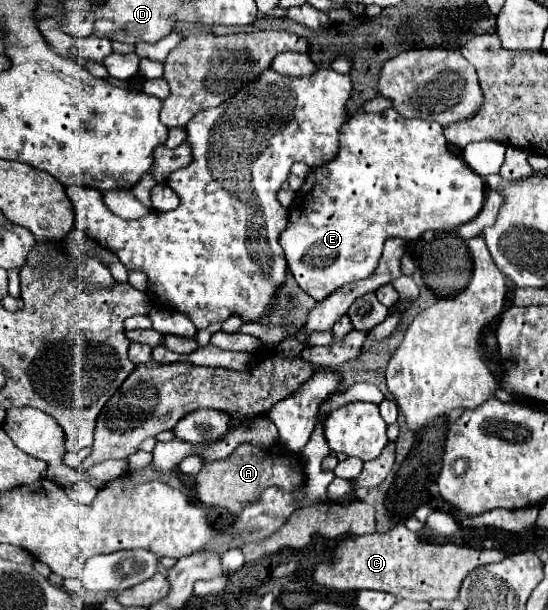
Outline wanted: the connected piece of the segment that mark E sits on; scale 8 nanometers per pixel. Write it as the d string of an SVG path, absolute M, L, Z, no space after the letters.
M394 108L390 110L384 110L384 112L378 112L378 114L368 114L368 112L356 112L348 124L342 128L340 132L340 150L338 150L338 156L326 164L326 166L320 166L320 168L314 168L306 180L304 180L304 186L302 186L302 192L298 192L298 198L294 200L294 204L290 206L290 224L286 226L286 230L280 234L280 246L284 248L284 254L286 254L286 262L288 262L288 268L290 272L294 274L296 282L300 284L300 288L304 292L308 292L316 302L324 300L326 296L330 296L334 290L342 288L344 284L354 284L358 280L366 280L368 276L372 276L372 272L376 270L376 264L380 260L380 254L382 254L382 246L384 246L384 240L390 238L390 236L398 236L398 238L404 238L404 240L414 240L418 238L420 234L424 234L426 230L442 230L442 232L450 232L466 222L470 222L482 208L484 204L484 180L468 168L468 164L450 154L448 150L448 142L442 134L442 126L436 124L436 122L428 122L428 120L420 120L420 118L404 118L400 116Z

